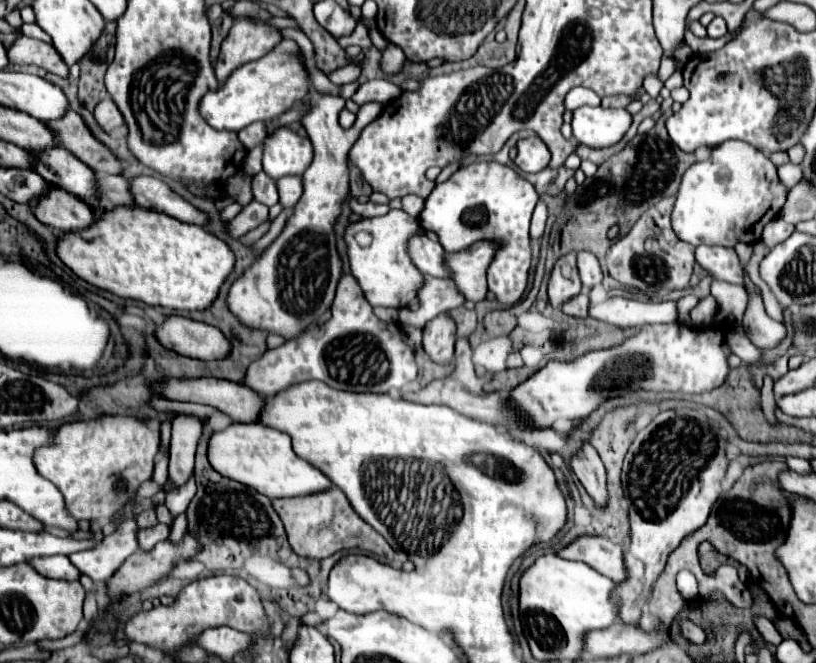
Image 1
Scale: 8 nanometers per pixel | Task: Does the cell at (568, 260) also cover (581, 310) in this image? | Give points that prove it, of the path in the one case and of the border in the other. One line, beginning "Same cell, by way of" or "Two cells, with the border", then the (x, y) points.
Two cells, with the border (561, 311), (563, 305), (567, 303), (568, 300), (571, 300), (573, 297), (576, 297), (577, 295), (579, 295), (580, 292), (583, 291)

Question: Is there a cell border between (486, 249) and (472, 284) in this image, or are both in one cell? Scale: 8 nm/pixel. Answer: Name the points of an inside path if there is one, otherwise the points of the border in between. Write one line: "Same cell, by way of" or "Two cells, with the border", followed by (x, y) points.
Same cell, by way of (476, 266)

